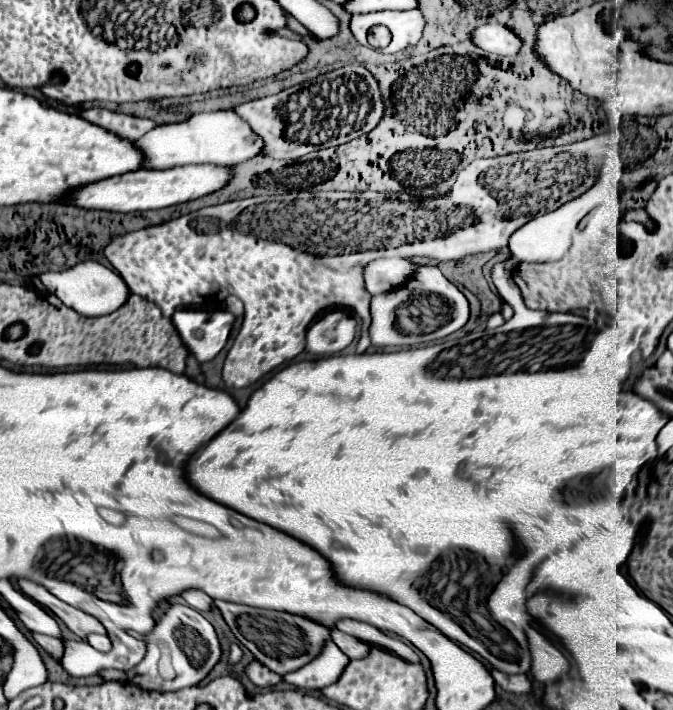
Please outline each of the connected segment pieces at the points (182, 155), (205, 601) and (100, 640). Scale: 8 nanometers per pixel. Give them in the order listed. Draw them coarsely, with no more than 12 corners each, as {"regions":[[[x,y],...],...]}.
{"regions":[[[234,110],[192,114],[140,140],[146,164],[236,166],[264,142]],[[186,590],[182,594],[194,610],[212,608],[212,598],[202,590]],[[92,634],[88,642],[100,652],[110,652],[108,636]]]}

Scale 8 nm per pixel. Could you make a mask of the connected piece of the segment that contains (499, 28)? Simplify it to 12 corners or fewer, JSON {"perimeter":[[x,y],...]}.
{"perimeter":[[504,24],[476,28],[486,52],[516,56],[522,38]]}

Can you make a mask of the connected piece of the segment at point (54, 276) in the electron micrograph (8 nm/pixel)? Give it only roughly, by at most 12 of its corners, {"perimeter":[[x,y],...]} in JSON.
{"perimeter":[[94,260],[40,282],[82,316],[114,312],[126,282]]}

